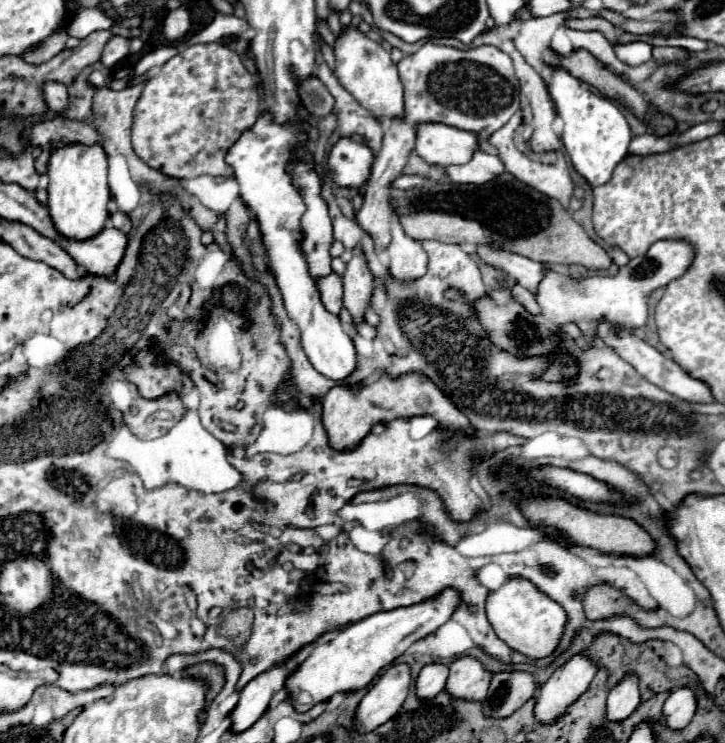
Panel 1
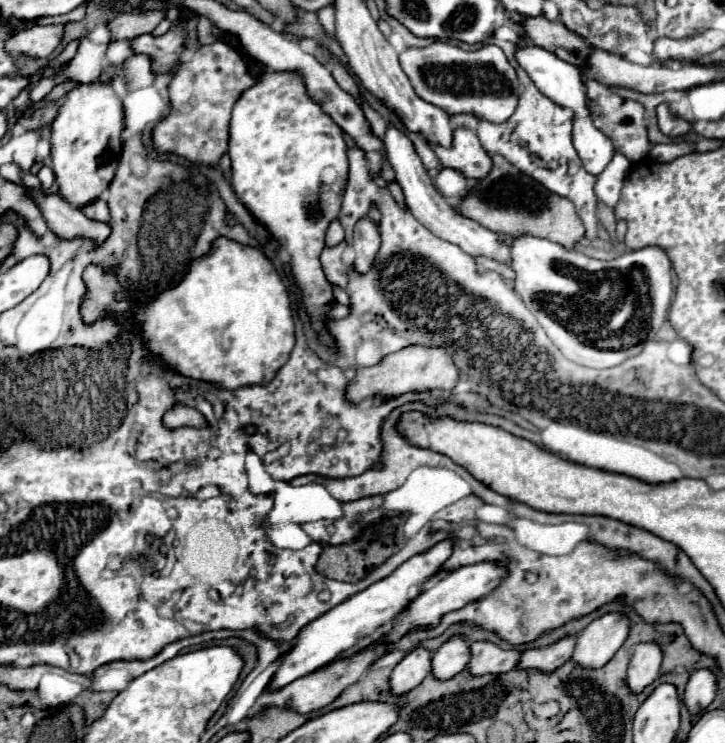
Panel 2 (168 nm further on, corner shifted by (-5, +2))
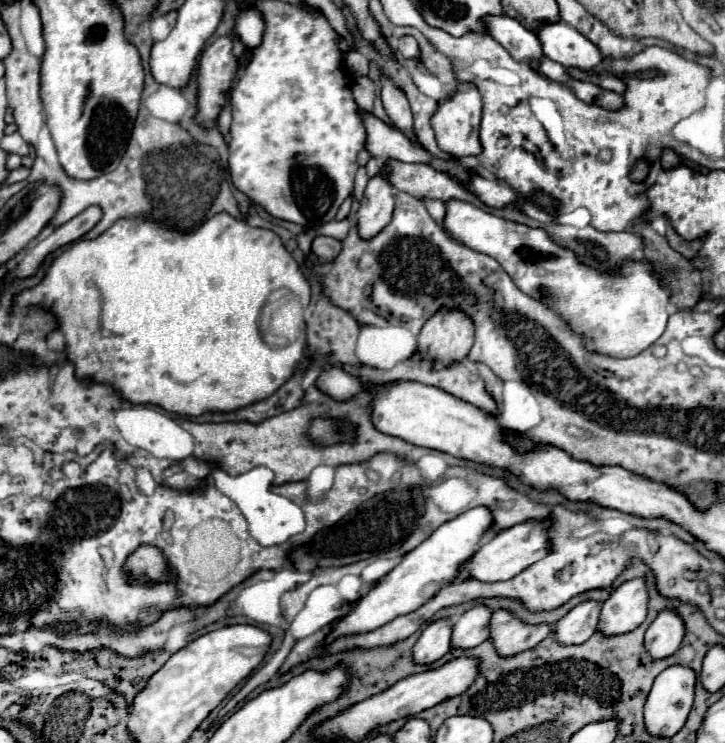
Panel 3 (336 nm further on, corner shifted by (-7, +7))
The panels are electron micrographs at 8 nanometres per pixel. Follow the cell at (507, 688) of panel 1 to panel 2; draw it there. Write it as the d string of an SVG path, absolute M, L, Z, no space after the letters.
M568 635L560 641L556 641L554 645L540 647L540 649L528 649L528 651L524 651L518 667L534 667L540 671L554 671L572 657L576 639L578 639L578 635Z

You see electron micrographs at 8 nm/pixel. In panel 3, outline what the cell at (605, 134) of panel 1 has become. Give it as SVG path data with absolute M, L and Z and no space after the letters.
M486 16L488 34L498 40L512 58L532 68L538 68L544 60L544 52L540 50L540 38L534 32L526 30L520 22L508 16Z

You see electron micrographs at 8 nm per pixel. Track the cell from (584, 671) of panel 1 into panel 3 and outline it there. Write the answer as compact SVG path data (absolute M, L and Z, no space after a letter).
M634 578L630 582L624 582L602 604L598 632L604 636L628 634L644 622L646 610L648 610L648 592L644 580Z

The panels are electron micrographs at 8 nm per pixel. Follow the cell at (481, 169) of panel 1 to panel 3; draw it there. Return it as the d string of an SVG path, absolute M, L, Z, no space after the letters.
M470 86L468 92L458 92L448 102L440 104L436 114L432 116L432 128L436 132L438 148L452 158L462 156L478 156L482 152L480 144L480 120L482 120L482 98L476 90L476 86Z

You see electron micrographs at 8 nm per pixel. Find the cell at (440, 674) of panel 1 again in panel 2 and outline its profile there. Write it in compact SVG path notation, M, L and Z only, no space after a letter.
M464 635L450 637L432 659L432 675L438 679L450 679L450 675L458 675L470 661L470 643Z

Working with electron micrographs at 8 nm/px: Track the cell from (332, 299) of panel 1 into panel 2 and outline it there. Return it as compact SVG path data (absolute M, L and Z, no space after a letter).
M342 241L336 247L324 247L324 251L320 255L320 263L322 263L322 271L324 271L326 279L340 287L346 287L346 271L348 271L348 267L340 259L344 249L346 249L346 243Z

